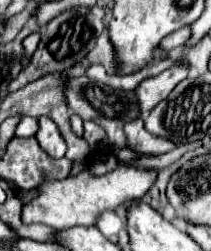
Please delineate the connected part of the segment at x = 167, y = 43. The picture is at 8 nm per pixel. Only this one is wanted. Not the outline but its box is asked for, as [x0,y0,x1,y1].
[160,28,190,58]

